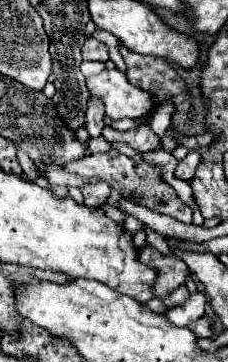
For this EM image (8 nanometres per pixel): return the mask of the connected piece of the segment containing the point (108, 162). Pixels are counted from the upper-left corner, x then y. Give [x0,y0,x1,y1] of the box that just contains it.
[42,149,192,223]

